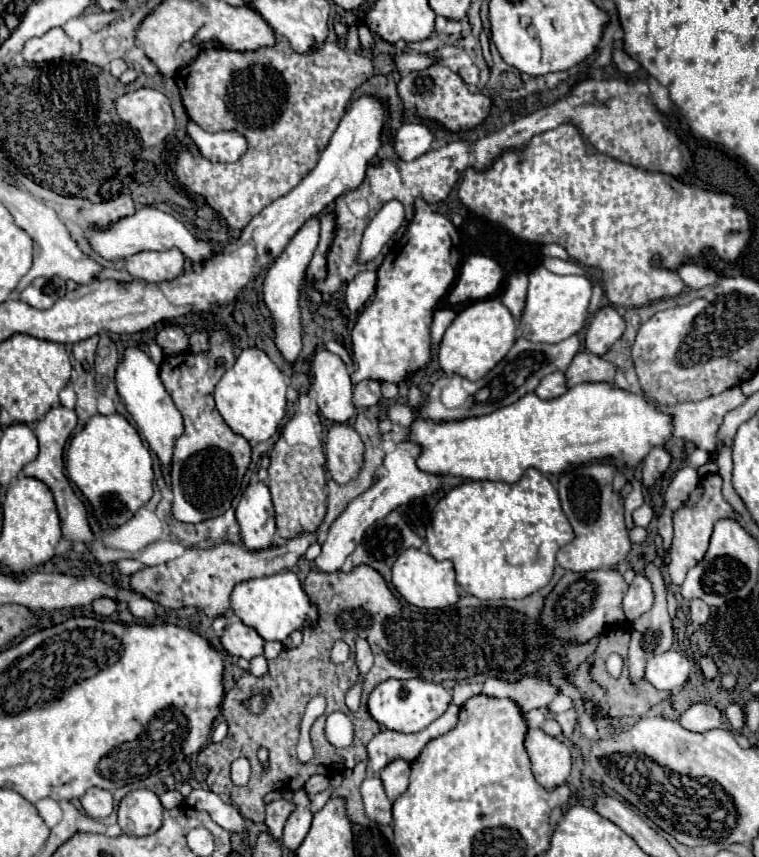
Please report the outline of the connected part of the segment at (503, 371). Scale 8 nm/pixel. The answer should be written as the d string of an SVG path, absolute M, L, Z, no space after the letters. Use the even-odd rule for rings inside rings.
M577 334L563 342L557 342L557 344L537 344L537 342L529 342L527 338L517 338L517 342L509 350L509 354L485 378L481 378L477 382L463 380L463 386L469 392L469 398L465 400L463 406L459 406L455 410L447 410L441 402L441 390L443 390L445 382L437 380L431 388L429 404L425 404L425 408L421 408L421 416L429 416L431 420L461 420L465 416L483 416L485 412L495 412L497 408L509 406L509 404L517 402L521 396L533 392L543 376L557 372L557 370L565 372L573 360L573 356L579 352L579 346L581 346L581 342L579 342Z

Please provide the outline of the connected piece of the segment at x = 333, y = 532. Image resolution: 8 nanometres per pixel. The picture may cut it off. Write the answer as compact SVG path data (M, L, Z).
M401 442L397 444L397 450L387 454L385 460L383 460L383 466L387 468L387 476L383 476L377 484L373 484L367 492L363 492L357 500L353 500L347 510L333 522L333 526L329 528L329 534L327 534L327 540L323 542L323 550L321 554L315 558L315 568L319 572L325 572L325 574L331 574L331 572L339 572L345 558L355 550L355 546L363 540L363 534L365 530L381 520L381 516L387 516L391 510L395 510L397 506L401 504L407 504L409 500L413 498L419 498L419 496L425 496L425 494L433 494L439 484L441 484L441 478L439 476L429 476L427 472L421 472L417 466L415 466L415 460L413 456L417 456L417 444L409 444L409 442Z

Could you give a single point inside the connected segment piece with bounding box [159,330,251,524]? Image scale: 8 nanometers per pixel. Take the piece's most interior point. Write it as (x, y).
(209, 460)

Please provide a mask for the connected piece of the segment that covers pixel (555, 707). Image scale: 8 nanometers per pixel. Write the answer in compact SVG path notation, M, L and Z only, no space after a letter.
M559 694L559 696L555 696L551 702L549 702L549 706L547 706L547 712L551 712L551 714L559 714L559 712L565 712L565 710L569 710L573 704L571 704L571 700L567 698L567 696L563 696L563 694Z

